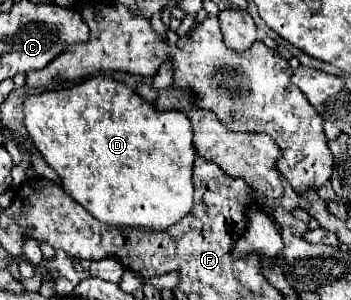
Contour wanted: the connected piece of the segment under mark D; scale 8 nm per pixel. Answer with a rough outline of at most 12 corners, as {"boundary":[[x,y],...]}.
{"boundary":[[108,74],[28,96],[30,140],[106,224],[192,210],[192,126]]}

